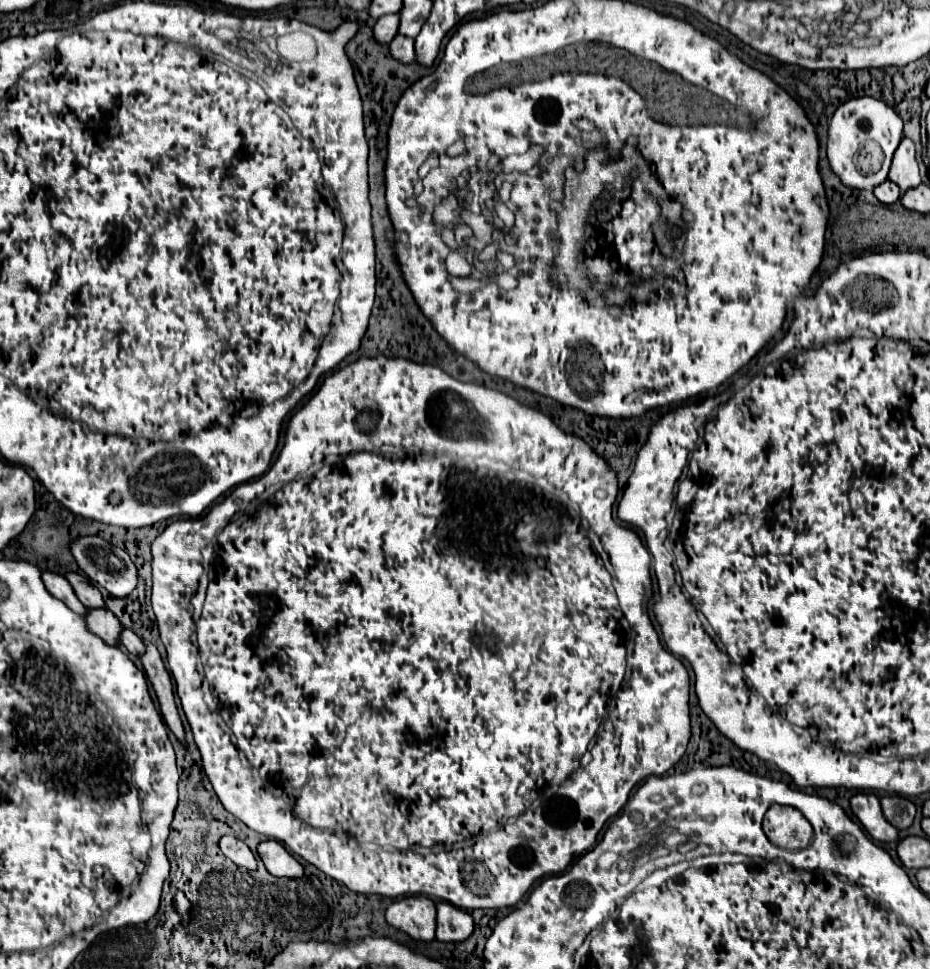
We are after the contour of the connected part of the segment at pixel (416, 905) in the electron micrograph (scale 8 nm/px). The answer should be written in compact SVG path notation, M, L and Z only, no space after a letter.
M407 896L393 902L385 912L385 920L413 940L435 940L435 902L427 896Z

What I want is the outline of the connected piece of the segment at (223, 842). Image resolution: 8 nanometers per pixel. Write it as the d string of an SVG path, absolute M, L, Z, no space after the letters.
M223 836L219 840L219 848L221 852L233 860L239 868L247 868L247 870L255 870L257 868L257 862L255 862L255 856L253 852L247 848L245 842L241 842L239 838L235 836Z

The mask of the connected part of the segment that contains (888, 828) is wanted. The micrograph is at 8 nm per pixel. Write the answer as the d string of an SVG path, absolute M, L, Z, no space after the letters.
M869 792L855 794L851 798L851 808L871 838L875 838L879 842L893 842L899 838L897 828L885 820L881 802L875 794L869 794Z

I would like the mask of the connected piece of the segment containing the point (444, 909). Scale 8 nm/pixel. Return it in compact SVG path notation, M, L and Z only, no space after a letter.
M449 902L437 904L437 940L463 942L473 932L473 918L469 912L451 906Z

